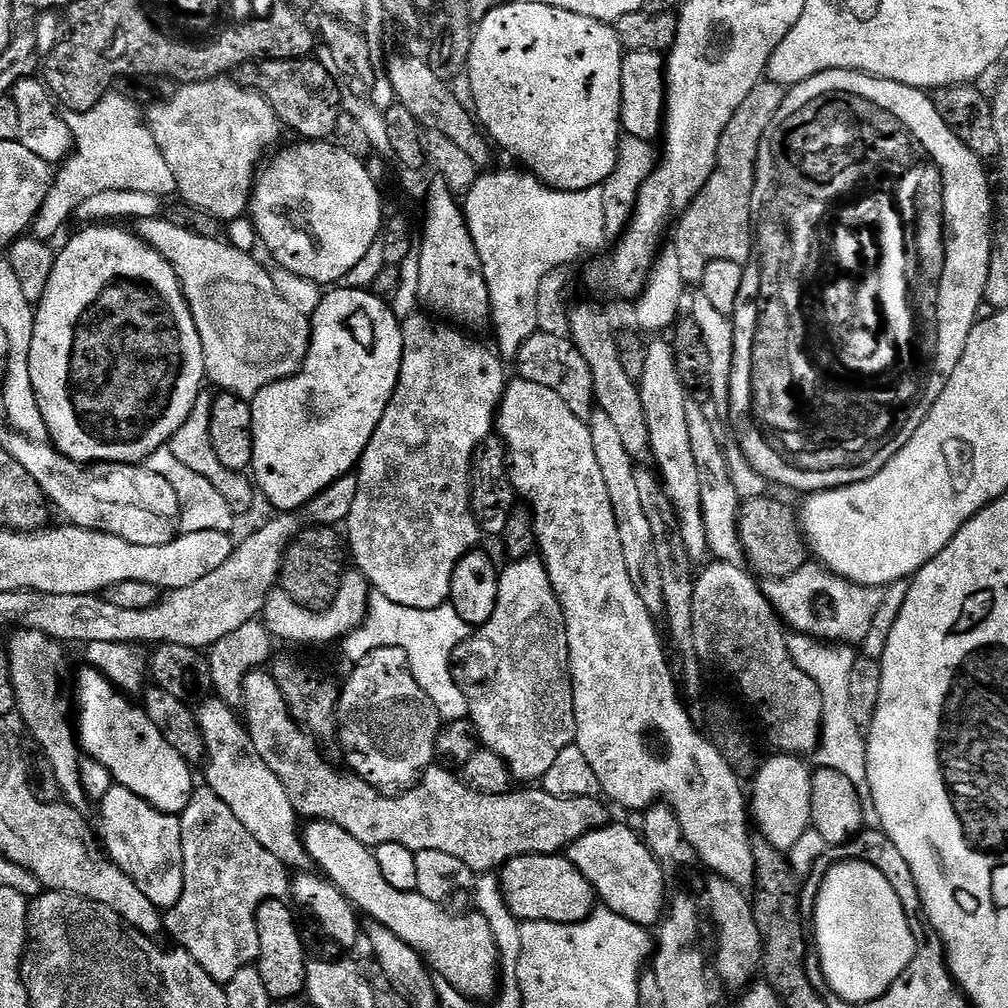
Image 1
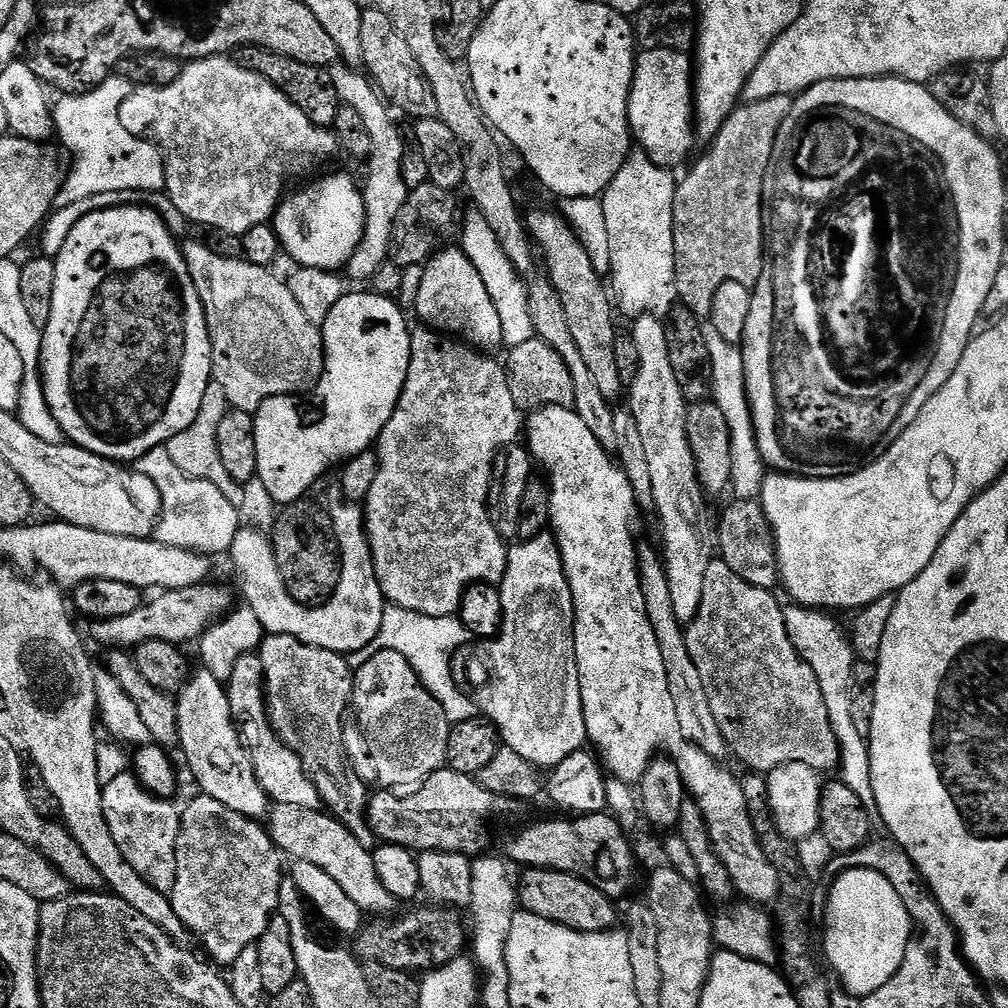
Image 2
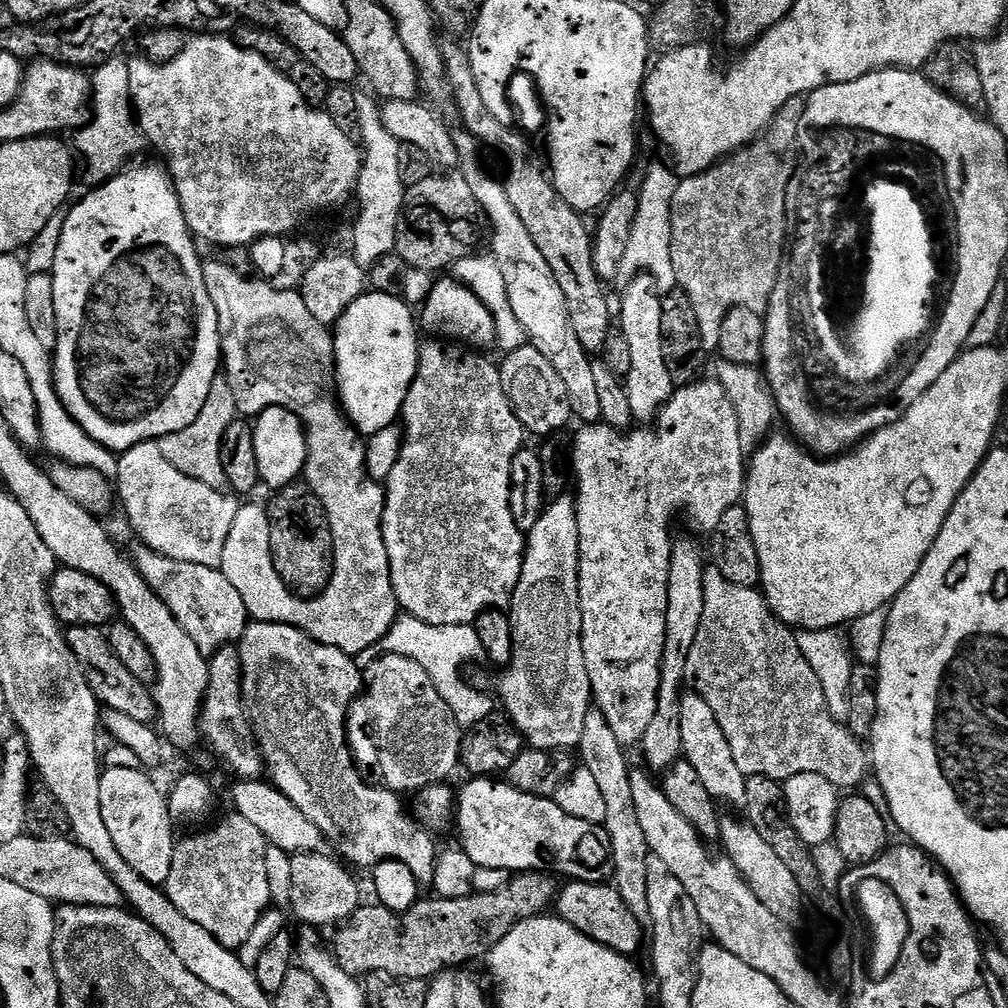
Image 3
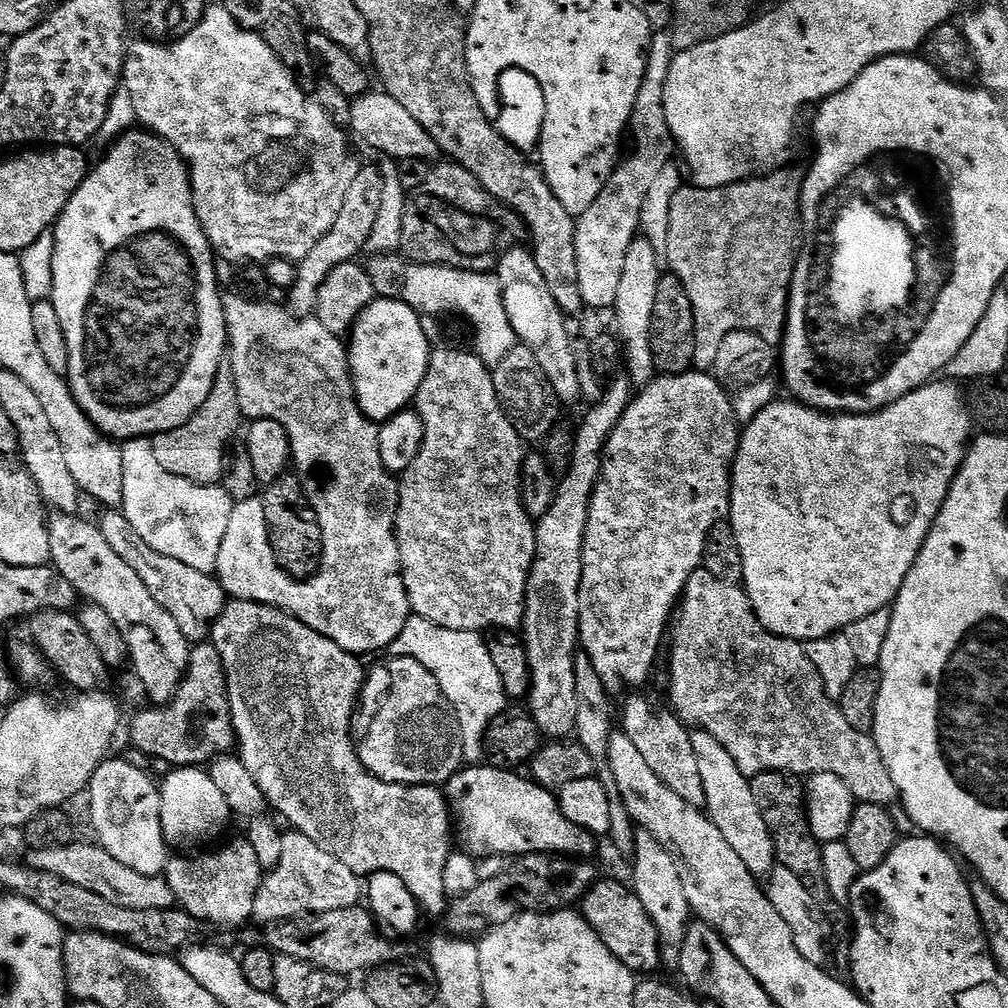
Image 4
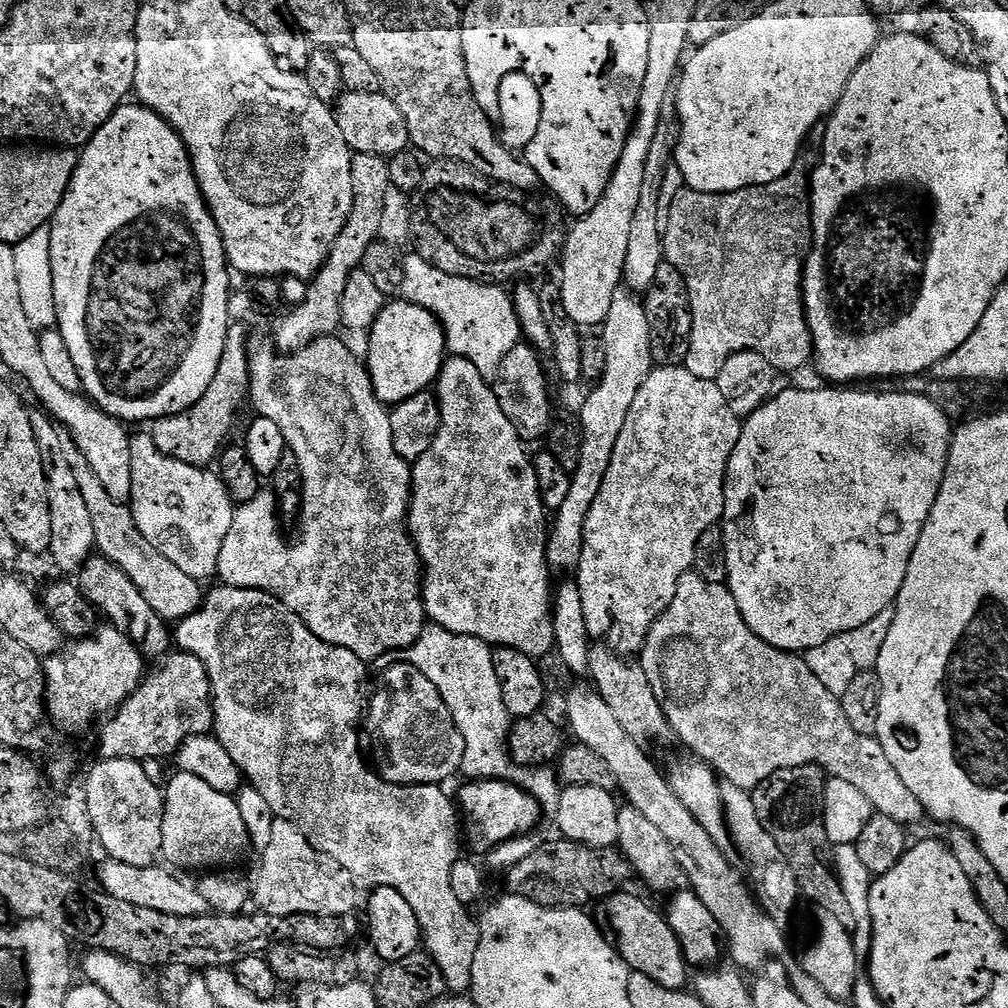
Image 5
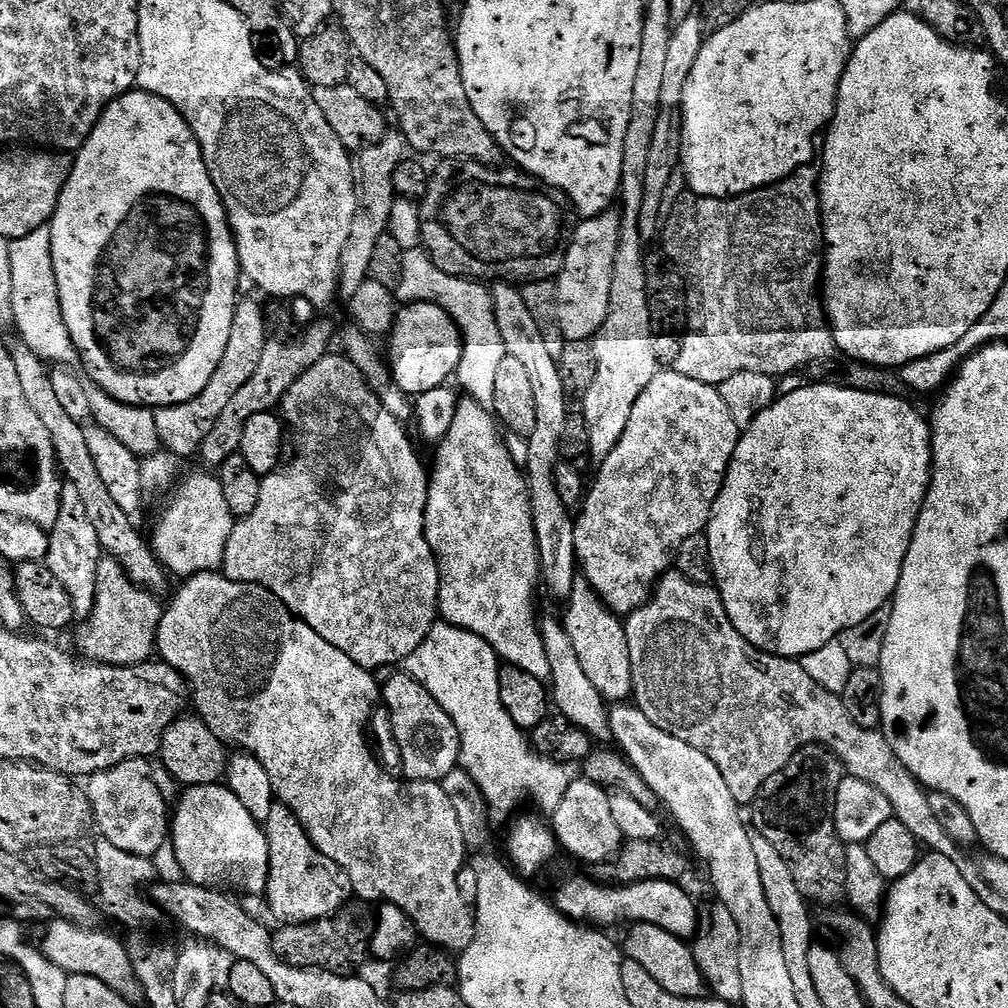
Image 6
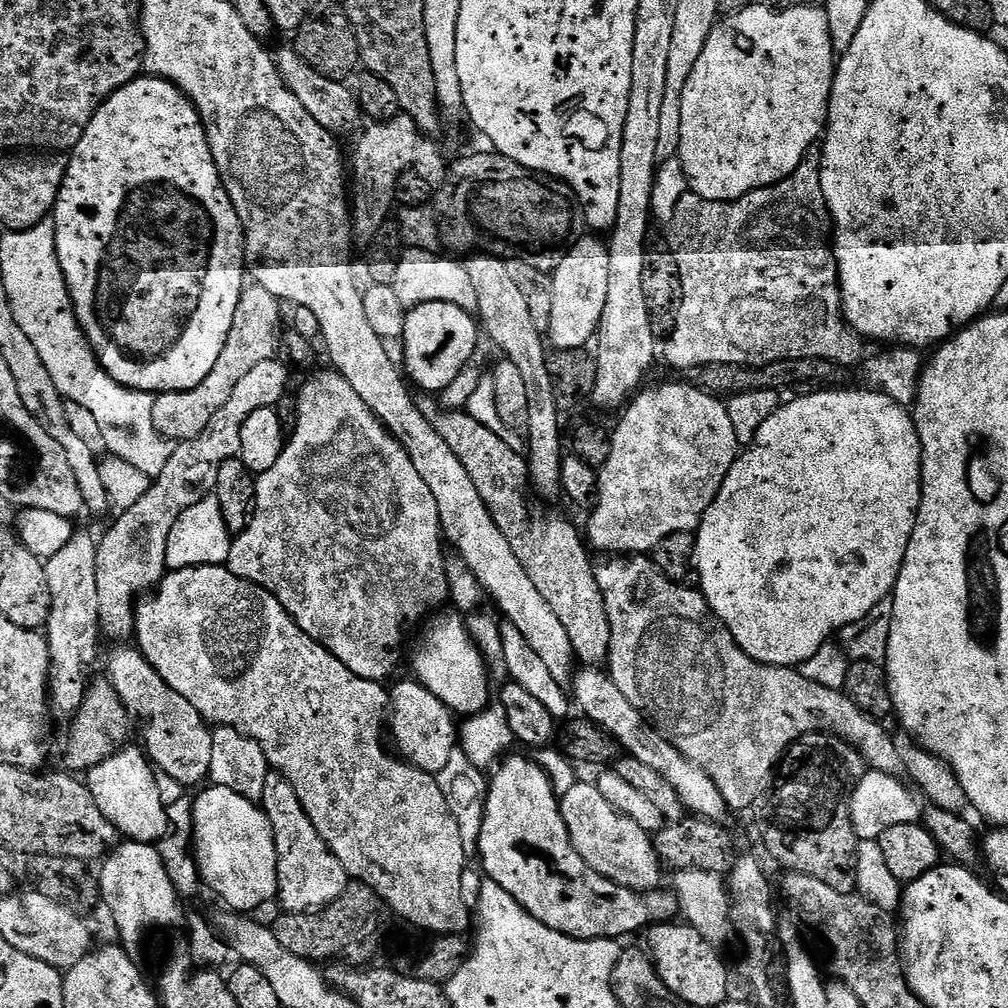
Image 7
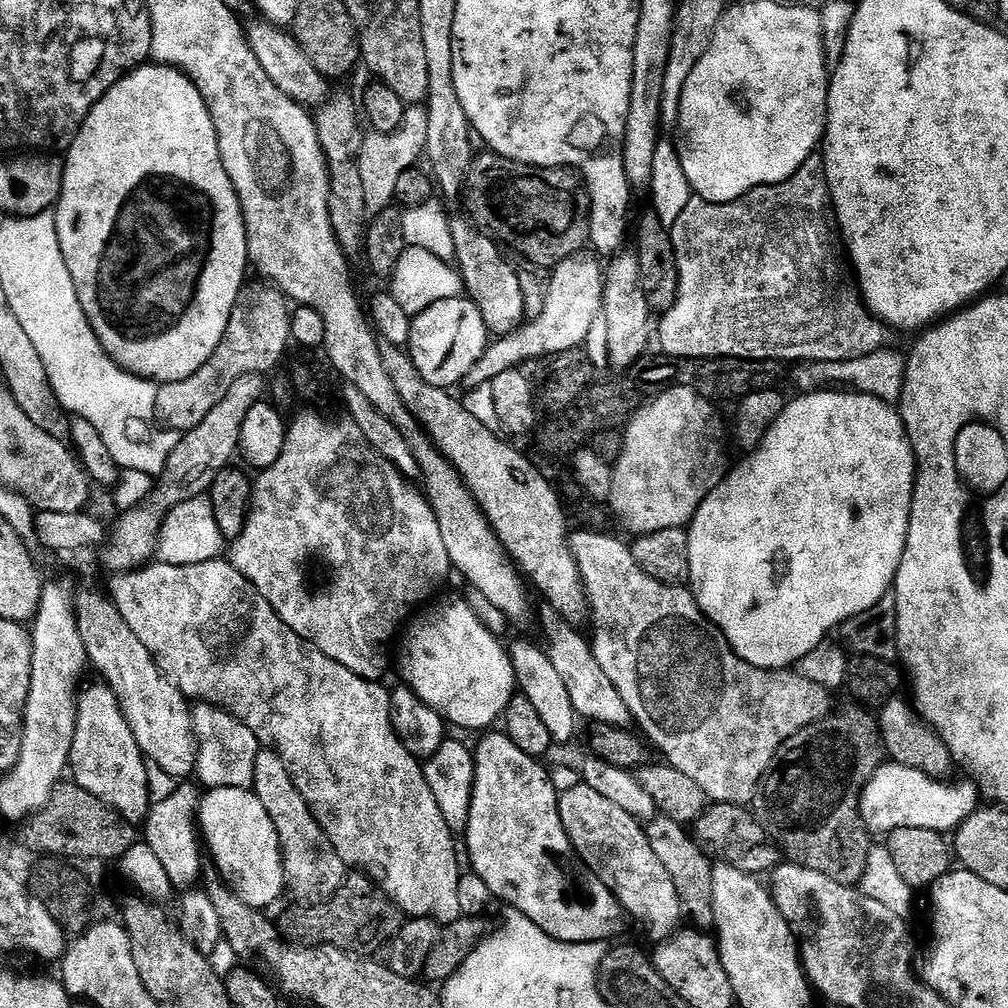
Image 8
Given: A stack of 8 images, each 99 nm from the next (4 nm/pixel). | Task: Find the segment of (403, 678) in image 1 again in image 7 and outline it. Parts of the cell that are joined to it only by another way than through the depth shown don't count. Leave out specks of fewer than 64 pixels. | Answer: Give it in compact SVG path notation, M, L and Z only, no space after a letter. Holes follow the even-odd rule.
M415 678L391 685L390 732L391 728L392 736L400 747L399 755L423 772L440 772L446 766L451 752L458 748L458 724L454 713Z

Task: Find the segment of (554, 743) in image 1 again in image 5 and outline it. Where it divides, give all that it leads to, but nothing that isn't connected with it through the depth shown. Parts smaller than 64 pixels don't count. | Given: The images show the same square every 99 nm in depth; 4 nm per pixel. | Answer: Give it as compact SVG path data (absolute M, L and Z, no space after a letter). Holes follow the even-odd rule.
M624 286L616 291L614 302L610 302L610 314L602 325L602 339L606 350L606 374L578 409L582 426L582 458L578 458L578 466L571 473L572 481L566 502L562 502L550 524L548 567L552 570L572 570L579 564L590 506L594 506L594 498L598 498L598 490L602 490L606 470L610 470L610 458L614 458L618 434L622 434L622 426L626 426L626 414L630 414L630 406L634 406L634 398L638 398L642 382L646 382L654 367L650 354L650 326L646 322L646 310L637 293Z

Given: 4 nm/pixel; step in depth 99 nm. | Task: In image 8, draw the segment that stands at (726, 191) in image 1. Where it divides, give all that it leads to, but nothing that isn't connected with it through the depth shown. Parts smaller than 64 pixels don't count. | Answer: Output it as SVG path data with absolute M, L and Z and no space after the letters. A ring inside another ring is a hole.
M813 154L797 172L777 184L767 184L761 188L750 190L742 198L725 204L715 204L709 200L693 198L686 210L670 228L674 242L674 254L678 274L676 275L676 299L671 308L659 317L660 344L663 355L681 356L691 360L800 360L796 362L838 362L862 358L866 354L874 354L889 343L889 329L883 320L872 315L860 294L860 286L854 275L854 269L846 255L842 243L840 229L835 211L828 194L828 179L824 169L824 157Z

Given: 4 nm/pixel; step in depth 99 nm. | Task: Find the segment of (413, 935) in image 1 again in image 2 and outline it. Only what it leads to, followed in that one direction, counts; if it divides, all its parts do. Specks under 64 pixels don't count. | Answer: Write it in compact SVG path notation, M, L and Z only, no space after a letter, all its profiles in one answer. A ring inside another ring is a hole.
M276 804L271 809L270 835L276 847L285 857L293 856L293 861L309 860L314 866L326 870L346 895L366 914L380 918L397 911L398 902L382 882L378 882L378 870L374 870L372 852L360 844L350 830L341 824L335 816L324 810L306 810L298 806Z

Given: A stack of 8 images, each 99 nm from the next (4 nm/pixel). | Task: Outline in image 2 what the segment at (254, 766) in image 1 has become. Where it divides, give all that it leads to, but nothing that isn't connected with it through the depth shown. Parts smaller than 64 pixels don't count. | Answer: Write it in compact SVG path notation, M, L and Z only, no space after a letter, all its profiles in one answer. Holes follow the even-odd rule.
M203 670L193 671L189 675L187 684L180 689L175 697L176 717L178 718L178 752L184 755L184 760L188 763L188 768L192 771L192 776L196 779L196 784L201 793L218 802L222 806L230 806L238 814L257 822L263 821L269 815L270 801L262 786L258 782L258 774L254 770L252 756L248 753L248 746L244 743L239 728L232 718L230 710L230 698L227 687L214 674Z

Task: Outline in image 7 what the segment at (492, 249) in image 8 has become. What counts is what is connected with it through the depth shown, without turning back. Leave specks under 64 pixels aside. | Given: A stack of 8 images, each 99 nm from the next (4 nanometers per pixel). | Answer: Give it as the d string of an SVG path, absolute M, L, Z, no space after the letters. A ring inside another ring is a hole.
M472 254L467 257L466 267L470 274L470 283L478 294L476 312L483 331L485 328L488 331L489 338L504 351L503 355L506 359L514 362L514 366L518 366L518 371L526 382L526 399L530 402L530 418L526 429L526 437L528 436L526 459L528 469L532 474L532 487L536 489L541 497L547 498L547 496L556 495L559 497L562 492L560 479L562 478L562 462L566 455L566 448L564 449L560 445L560 416L562 416L562 410L554 398L554 386L550 382L549 353L544 352L544 344L546 348L545 337L538 330L538 326L534 326L534 318L530 318L530 309L526 306L526 294L522 294L522 286L518 286L515 271L510 267L509 261L498 256Z

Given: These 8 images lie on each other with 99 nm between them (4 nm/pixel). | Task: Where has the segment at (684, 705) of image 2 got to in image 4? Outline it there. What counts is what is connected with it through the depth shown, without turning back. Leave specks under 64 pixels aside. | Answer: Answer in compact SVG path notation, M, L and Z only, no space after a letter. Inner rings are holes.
M693 731L692 742L698 771L702 774L702 790L706 794L703 811L712 819L714 826L718 826L722 838L730 842L734 854L742 858L746 870L750 870L750 874L757 878L767 877L778 864L776 847L770 830L762 819L762 810L758 810L758 802L754 802L751 779L742 774L742 770L738 770L738 762L734 762L726 748L708 732Z

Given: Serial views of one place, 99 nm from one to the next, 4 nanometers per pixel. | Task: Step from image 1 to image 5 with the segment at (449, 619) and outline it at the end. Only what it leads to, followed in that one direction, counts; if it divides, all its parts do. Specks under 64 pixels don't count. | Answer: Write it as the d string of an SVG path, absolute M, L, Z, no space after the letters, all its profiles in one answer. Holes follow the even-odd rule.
M428 626L418 642L406 649L406 660L422 670L422 674L426 674L434 686L438 686L442 702L446 702L446 706L450 706L450 714L454 714L462 742L466 742L460 772L468 775L467 779L472 782L507 780L510 784L516 784L538 801L545 817L555 817L562 791L559 775L548 766L520 768L508 754L510 717L502 702L502 686L498 686L492 653L493 649L484 640Z

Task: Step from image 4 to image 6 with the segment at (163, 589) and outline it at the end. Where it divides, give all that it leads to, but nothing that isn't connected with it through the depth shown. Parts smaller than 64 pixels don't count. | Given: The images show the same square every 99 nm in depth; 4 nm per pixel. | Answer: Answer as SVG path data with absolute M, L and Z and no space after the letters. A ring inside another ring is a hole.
M23 346L13 347L11 354L14 358L14 370L18 370L22 390L26 393L26 402L30 402L34 414L38 414L38 419L50 433L50 442L54 442L56 462L60 466L63 479L72 484L74 490L78 490L82 497L82 503L86 505L86 514L89 515L90 523L98 534L101 549L107 555L113 556L125 574L140 588L147 588L149 592L157 594L163 593L163 588L167 586L168 580L170 581L169 573L152 551L152 545L146 539L145 533L143 536L132 525L133 517L128 516L126 510L120 509L115 504L113 496L106 490L106 485L98 474L98 466L94 466L90 446L86 446L86 434L81 421L70 418L70 414L66 414L66 410L58 402L58 397L54 395L49 365Z

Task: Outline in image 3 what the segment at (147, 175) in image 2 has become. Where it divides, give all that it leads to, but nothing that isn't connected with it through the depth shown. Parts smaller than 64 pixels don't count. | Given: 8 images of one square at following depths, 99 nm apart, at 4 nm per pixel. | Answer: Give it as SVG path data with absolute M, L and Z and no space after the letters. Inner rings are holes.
M112 56L105 59L104 63L99 65L91 75L92 82L92 107L89 120L75 133L76 144L75 151L84 158L84 170L86 180L91 187L99 187L105 181L113 176L120 174L121 170L131 161L130 156L134 155L142 146L145 147L146 141L139 127L127 116L130 116L131 96L130 96L130 72L128 60Z

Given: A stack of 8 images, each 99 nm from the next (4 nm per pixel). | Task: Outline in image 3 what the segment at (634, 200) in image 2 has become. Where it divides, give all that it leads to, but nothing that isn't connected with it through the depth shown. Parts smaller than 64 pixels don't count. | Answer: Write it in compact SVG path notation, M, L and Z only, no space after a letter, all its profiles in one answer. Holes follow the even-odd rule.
M654 164L639 187L639 208L632 223L626 253L623 254L617 281L626 286L634 277L649 274L654 277L656 288L662 294L677 289L676 275L670 257L670 234L672 233L672 204L680 178L669 165Z

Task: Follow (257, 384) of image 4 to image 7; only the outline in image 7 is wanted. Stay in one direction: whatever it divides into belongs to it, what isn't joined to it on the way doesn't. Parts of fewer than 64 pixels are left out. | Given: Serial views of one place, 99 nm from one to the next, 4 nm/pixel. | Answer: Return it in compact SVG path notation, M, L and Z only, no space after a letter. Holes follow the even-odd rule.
M317 371L312 376L317 375L313 380L308 380L301 386L300 397L296 400L296 433L293 436L291 433L290 446L285 447L278 462L274 462L270 470L256 476L256 506L252 509L252 523L233 539L226 567L238 578L254 582L270 594L274 594L274 598L282 602L292 621L303 632L310 634L310 638L314 638L330 654L334 654L338 662L354 670L354 674L367 680L384 682L395 670L396 663L404 652L404 643L407 642L408 635L412 631L415 633L425 618L443 609L440 607L444 603L446 605L449 603L446 555L444 556L446 544L440 530L438 502L434 502L434 494L430 494L430 486L426 486L426 481L420 477L418 470L414 470L414 462L410 462L410 454L406 454L406 450L384 427L384 423L372 413L370 406L366 406L366 402L358 398L354 386L350 386L350 382L346 382L346 378L342 378L339 372L327 371Z

